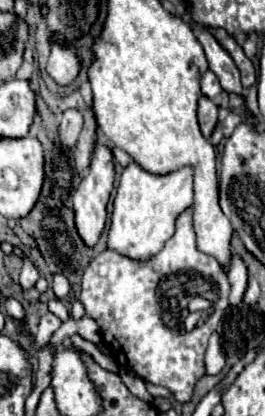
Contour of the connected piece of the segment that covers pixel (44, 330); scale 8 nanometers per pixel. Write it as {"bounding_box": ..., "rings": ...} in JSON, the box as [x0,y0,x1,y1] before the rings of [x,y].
{"bounding_box":[36,312,62,348],"rings":[[[48,312],[40,318],[40,326],[36,332],[36,348],[42,348],[50,340],[50,336],[58,330],[58,322],[62,322],[62,320],[58,316],[54,316],[52,312]]]}

